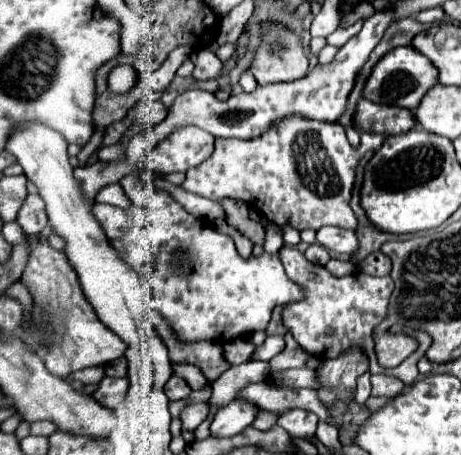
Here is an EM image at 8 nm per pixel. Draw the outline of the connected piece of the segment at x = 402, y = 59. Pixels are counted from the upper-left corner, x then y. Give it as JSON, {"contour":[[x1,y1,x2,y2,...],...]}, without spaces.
{"contour":[[395,47,387,55,379,59,379,63,373,67,369,79,363,87,363,97,381,105,395,105,403,109,415,109,419,105,421,97,437,83,437,71,431,65,427,57,421,53,415,53,413,47]]}

